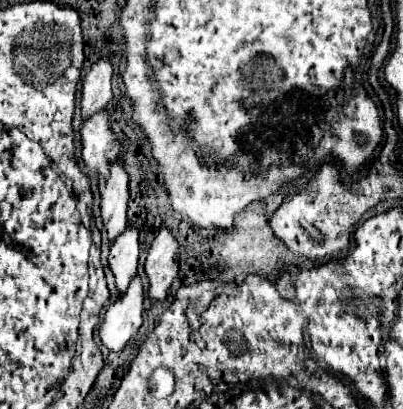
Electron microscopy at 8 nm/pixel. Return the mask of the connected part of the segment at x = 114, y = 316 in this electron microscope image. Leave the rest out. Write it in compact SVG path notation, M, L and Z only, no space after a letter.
M135 277L131 281L131 287L127 289L127 295L109 305L105 321L99 325L101 343L113 353L123 351L123 347L137 335L143 323L141 315L143 315L143 287L141 279Z

